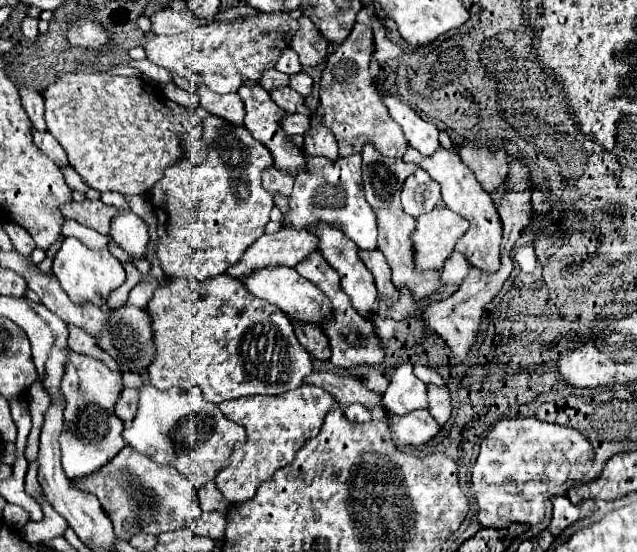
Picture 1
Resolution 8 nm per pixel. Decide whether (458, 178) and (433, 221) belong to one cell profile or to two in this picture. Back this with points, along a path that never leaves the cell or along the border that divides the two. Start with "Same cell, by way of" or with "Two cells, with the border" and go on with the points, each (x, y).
Two cells, with the border (442, 202), (452, 212), (455, 212), (455, 215), (460, 215), (469, 222), (469, 230), (457, 241), (455, 251)

